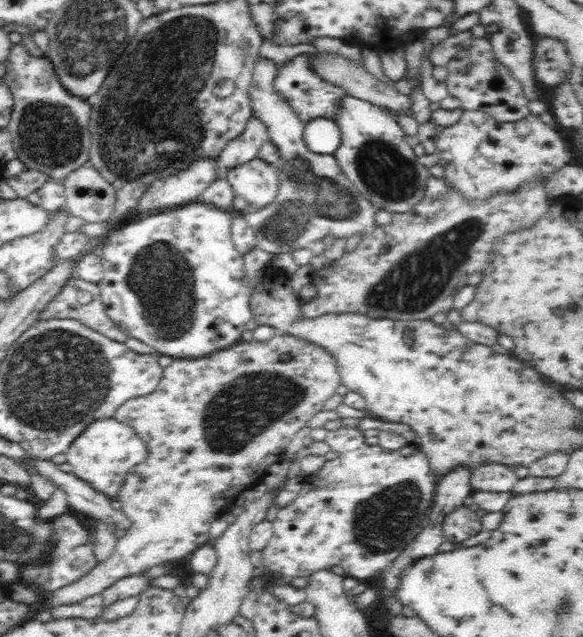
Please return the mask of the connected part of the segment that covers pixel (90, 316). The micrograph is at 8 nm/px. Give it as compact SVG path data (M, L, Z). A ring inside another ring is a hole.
M70 278L62 290L42 310L37 320L50 318L71 318L82 321L96 332L124 344L126 337L120 328L110 320L101 297L98 283L90 283L81 278Z

